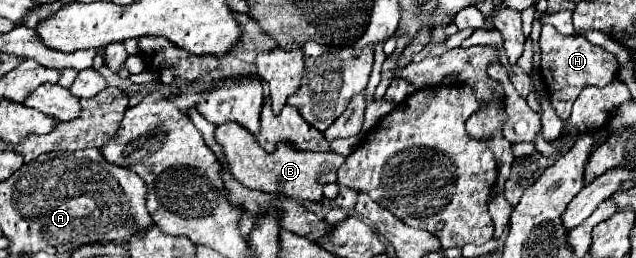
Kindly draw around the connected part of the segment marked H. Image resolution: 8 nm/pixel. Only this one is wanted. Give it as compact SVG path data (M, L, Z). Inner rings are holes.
M543 25L539 47L541 47L541 81L549 93L551 105L561 121L569 119L571 105L583 87L587 87L587 85L605 87L607 83L611 83L615 79L617 69L619 69L617 57L613 53L605 51L603 47L591 45L585 37L565 37L565 35L557 33L557 29L553 25Z

